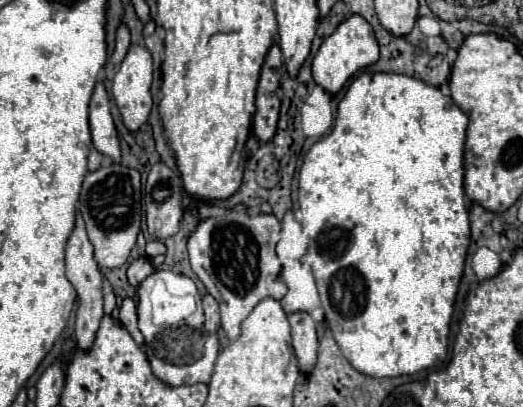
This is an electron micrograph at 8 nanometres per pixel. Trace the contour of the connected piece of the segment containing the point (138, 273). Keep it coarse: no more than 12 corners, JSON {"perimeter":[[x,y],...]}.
{"perimeter":[[139,257],[127,269],[129,285],[137,287],[157,271],[147,257]]}

